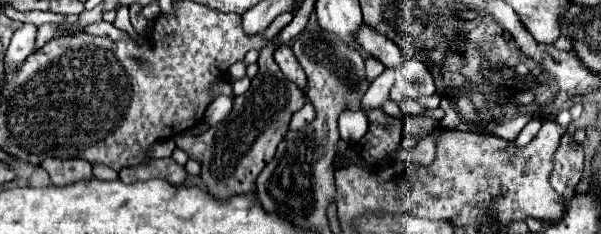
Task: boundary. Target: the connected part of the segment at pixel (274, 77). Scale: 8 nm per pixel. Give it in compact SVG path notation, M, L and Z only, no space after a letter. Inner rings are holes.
M268 42L268 46L260 50L260 70L252 80L250 90L234 98L234 108L224 122L208 128L208 132L200 136L178 134L174 138L178 148L182 148L190 158L200 162L200 180L210 196L220 202L226 202L238 194L254 192L254 182L264 166L274 158L276 146L288 132L288 122L292 114L304 104L304 92L284 80L280 68L272 58L272 50L274 42ZM198 142L204 144L202 154L198 154Z

